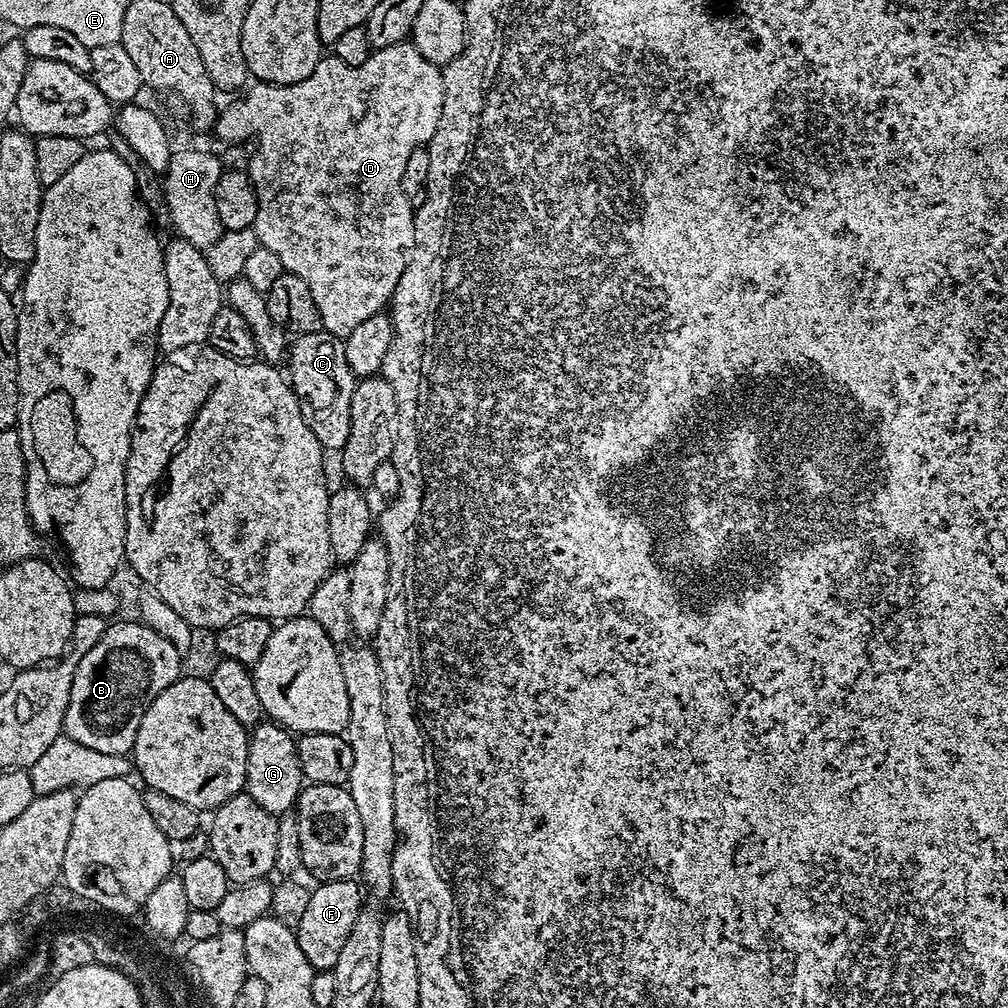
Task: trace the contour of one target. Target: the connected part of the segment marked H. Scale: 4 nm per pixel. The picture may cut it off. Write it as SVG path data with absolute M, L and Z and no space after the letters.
M176 150L173 151L162 180L167 205L170 206L172 228L181 239L201 250L207 250L224 231L214 201L214 190L221 180L223 171L217 153L212 154L204 150Z

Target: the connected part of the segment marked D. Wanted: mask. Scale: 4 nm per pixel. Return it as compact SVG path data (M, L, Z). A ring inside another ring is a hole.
M411 42L377 48L362 66L346 66L335 54L325 55L314 66L314 74L310 78L302 78L302 82L293 84L265 84L256 82L243 93L241 100L219 109L214 125L214 133L225 145L247 145L248 140L256 143L248 157L247 174L256 186L258 198L258 214L255 230L259 247L278 254L286 272L302 278L306 286L310 286L310 295L318 305L322 314L322 329L325 332L346 338L361 324L374 314L385 311L389 307L394 290L404 273L404 267L412 255L414 242L414 206L402 194L402 174L406 174L406 161L414 150L425 147L434 138L434 130L438 130L438 122L442 118L444 105L444 74L441 65L432 64Z

